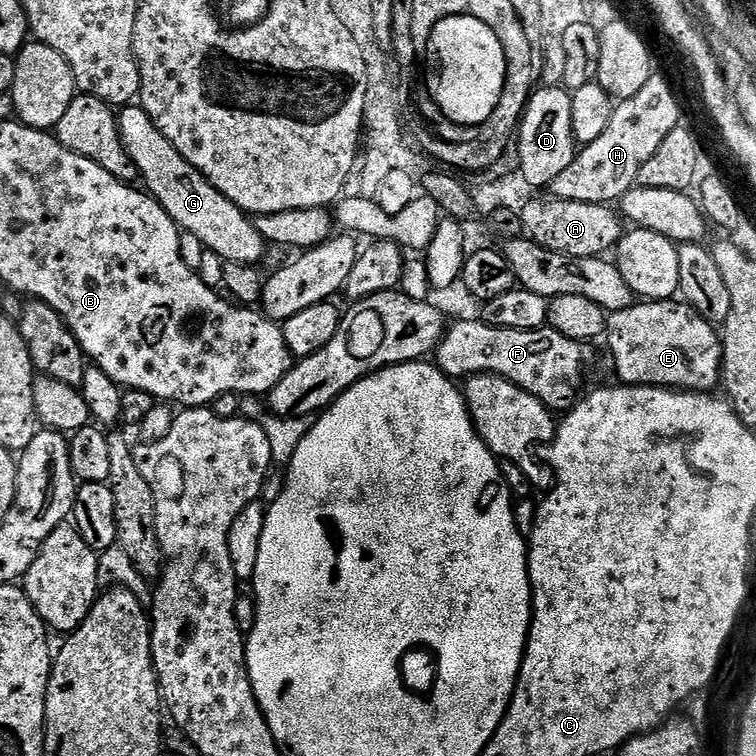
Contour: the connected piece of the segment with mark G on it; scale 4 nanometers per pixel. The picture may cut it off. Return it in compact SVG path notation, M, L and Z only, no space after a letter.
M128 106L119 113L120 137L124 143L124 149L128 152L128 158L132 161L135 171L144 175L147 191L170 214L170 218L176 223L177 228L194 234L203 243L205 249L213 251L225 262L259 265L259 260L264 256L266 242L262 234L258 234L253 217L244 212L230 198L225 196L208 181L184 155L173 146L156 128L154 121L150 119L143 107Z

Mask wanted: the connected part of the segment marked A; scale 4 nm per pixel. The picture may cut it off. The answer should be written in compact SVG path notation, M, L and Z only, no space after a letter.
M547 199L532 200L525 208L519 209L524 227L523 235L538 246L571 256L603 257L615 249L626 231L622 217L615 207L590 202Z

